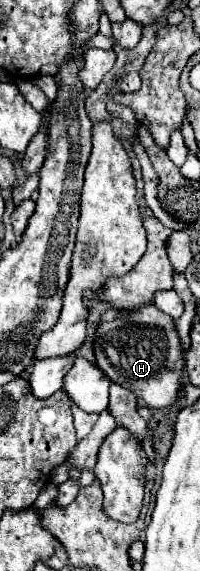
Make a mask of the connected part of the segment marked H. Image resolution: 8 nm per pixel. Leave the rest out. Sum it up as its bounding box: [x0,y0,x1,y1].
[94,305,184,407]

